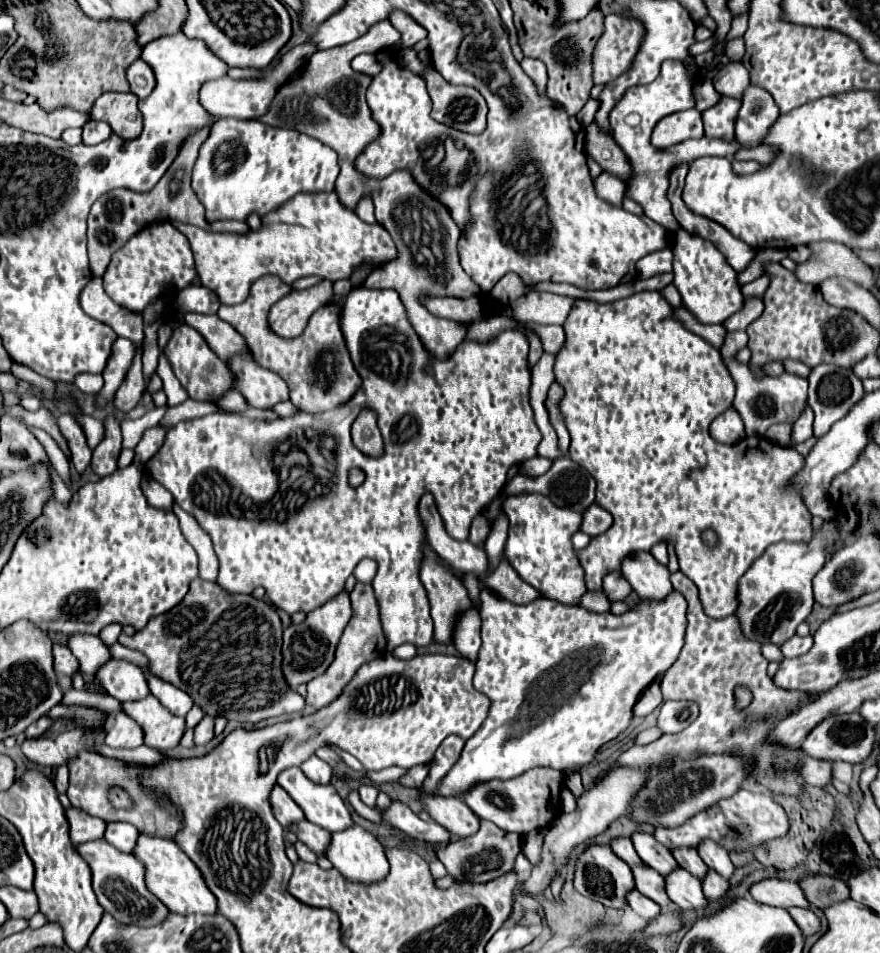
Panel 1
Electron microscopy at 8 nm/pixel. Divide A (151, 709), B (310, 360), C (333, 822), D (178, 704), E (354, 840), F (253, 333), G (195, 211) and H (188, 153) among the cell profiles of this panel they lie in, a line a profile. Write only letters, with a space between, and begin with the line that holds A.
A
B F
C
D
E
G H

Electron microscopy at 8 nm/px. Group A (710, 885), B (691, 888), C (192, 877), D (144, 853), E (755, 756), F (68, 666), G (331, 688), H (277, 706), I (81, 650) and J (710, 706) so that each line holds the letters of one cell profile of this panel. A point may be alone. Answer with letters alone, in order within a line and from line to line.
A
B
C D
E J
F
G
H
I

